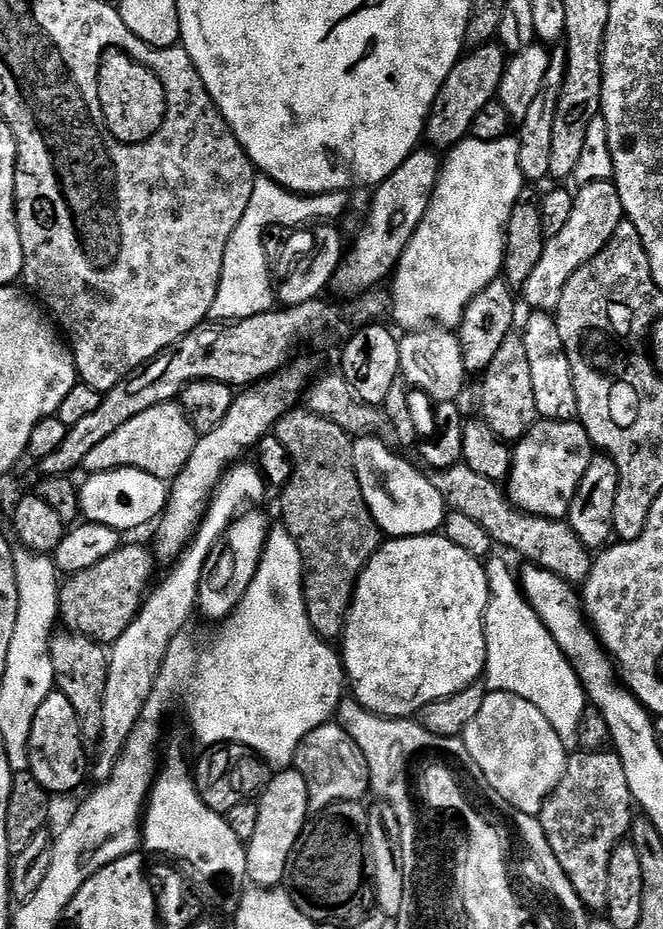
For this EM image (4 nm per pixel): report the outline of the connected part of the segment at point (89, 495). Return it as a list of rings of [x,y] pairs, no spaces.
[[[119,468],[113,472],[97,472],[87,477],[85,484],[79,485],[80,511],[83,519],[90,524],[105,524],[121,534],[127,534],[131,528],[140,528],[150,521],[152,523],[164,513],[168,504],[169,487],[165,481],[154,478],[137,468]]]

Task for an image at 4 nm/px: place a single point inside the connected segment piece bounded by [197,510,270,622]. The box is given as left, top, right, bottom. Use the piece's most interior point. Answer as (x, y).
(230, 567)

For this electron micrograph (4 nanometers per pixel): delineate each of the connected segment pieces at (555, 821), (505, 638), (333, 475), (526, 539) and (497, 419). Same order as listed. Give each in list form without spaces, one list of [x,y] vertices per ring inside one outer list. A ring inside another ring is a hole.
[[[612,750],[573,751],[558,786],[540,808],[538,819],[550,850],[569,876],[570,885],[578,898],[593,913],[603,913],[607,909],[610,898],[610,858],[632,831],[632,808],[634,812],[630,782],[622,779],[618,757]],[[588,824],[592,828],[600,828],[593,834],[592,840],[588,840]],[[564,843],[576,845],[564,848]]]
[[[493,571],[488,577],[483,683],[489,692],[509,692],[538,706],[538,710],[546,714],[546,722],[554,726],[558,738],[562,738],[562,746],[569,750],[575,749],[579,745],[578,724],[590,701],[580,685],[580,679],[576,677],[574,665],[565,658],[550,630],[546,630],[538,614],[524,599],[517,581],[513,577],[512,580],[504,572]]]
[[[289,410],[282,419],[274,426],[274,435],[281,440],[282,446],[288,451],[288,456],[292,461],[292,476],[288,483],[282,488],[284,497],[280,500],[280,512],[284,515],[282,526],[294,538],[294,542],[298,546],[298,550],[302,554],[302,562],[304,563],[304,601],[306,602],[306,610],[310,618],[310,626],[324,640],[336,642],[341,639],[344,631],[344,618],[348,615],[348,608],[352,604],[352,596],[356,593],[356,583],[364,567],[370,562],[373,554],[380,549],[382,543],[382,533],[378,522],[370,514],[370,510],[366,506],[366,498],[362,494],[362,486],[358,482],[358,474],[354,470],[354,454],[352,446],[354,443],[353,437],[348,435],[346,430],[342,430],[342,426],[338,426],[334,422],[330,422],[326,418],[322,418],[318,414],[307,410]]]
[[[464,463],[455,464],[452,468],[441,468],[431,473],[432,485],[442,494],[445,505],[458,514],[474,518],[486,534],[490,534],[493,545],[509,548],[517,552],[529,565],[545,568],[550,574],[562,578],[573,586],[582,586],[590,578],[593,553],[574,534],[574,530],[564,520],[547,520],[541,516],[529,516],[520,511],[508,499],[505,489],[497,481],[482,478],[474,474]]]
[[[511,334],[498,347],[494,360],[482,373],[484,385],[480,388],[480,408],[484,423],[505,442],[520,440],[537,423],[534,406],[534,386],[530,383],[530,360],[526,358],[523,335]]]

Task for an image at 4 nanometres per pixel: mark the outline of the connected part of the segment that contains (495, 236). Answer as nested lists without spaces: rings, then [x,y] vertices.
[[[511,135],[494,142],[465,138],[443,157],[440,177],[426,214],[414,230],[390,280],[390,316],[396,319],[397,329],[419,330],[432,325],[455,329],[463,318],[467,304],[501,275],[504,267],[504,231],[510,222],[510,210],[514,210],[520,201],[520,193],[526,188],[518,162],[519,149],[519,139]]]

